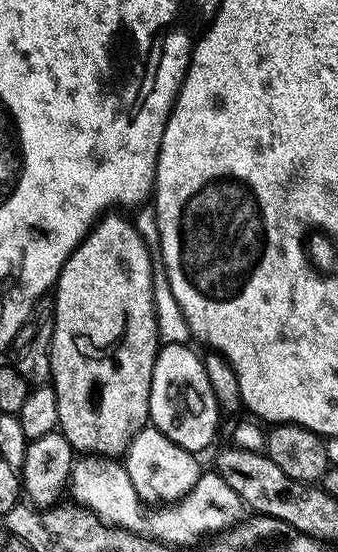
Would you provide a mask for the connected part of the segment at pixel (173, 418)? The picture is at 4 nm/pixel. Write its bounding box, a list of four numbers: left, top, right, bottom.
[149,343,221,452]

